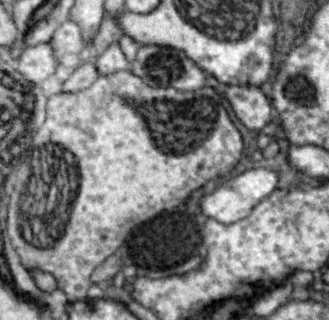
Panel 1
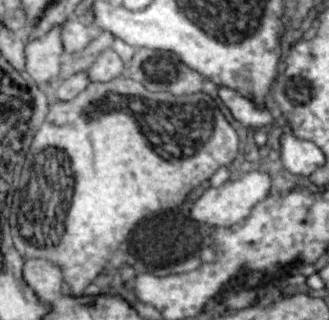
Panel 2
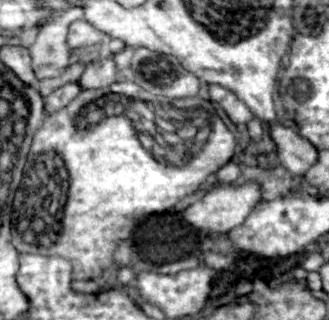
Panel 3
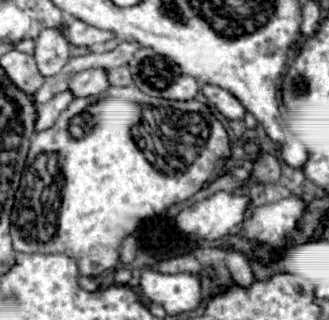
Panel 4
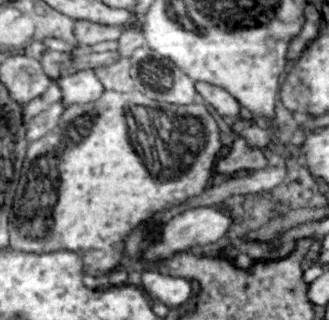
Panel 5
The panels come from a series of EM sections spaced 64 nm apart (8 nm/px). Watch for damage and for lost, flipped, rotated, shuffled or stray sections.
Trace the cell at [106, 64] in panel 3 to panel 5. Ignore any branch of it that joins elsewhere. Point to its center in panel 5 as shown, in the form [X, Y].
[83, 88]

